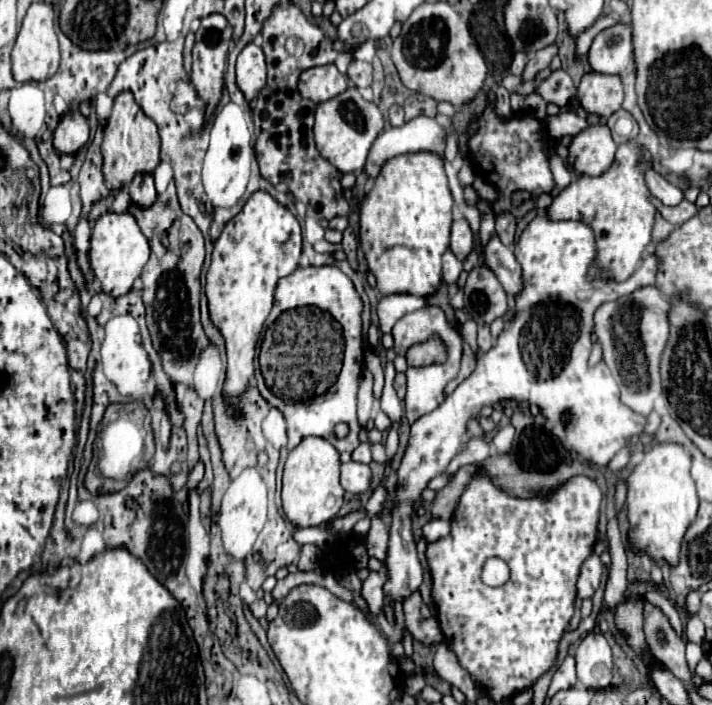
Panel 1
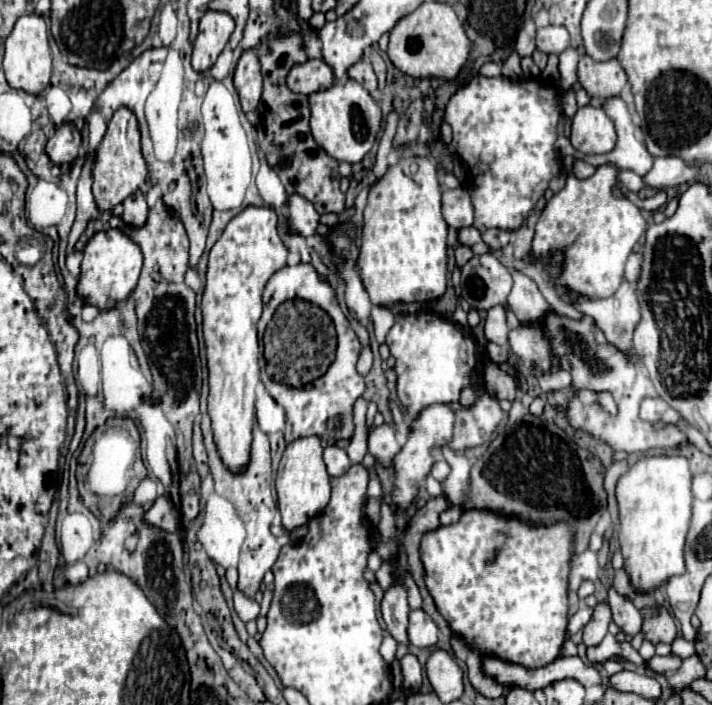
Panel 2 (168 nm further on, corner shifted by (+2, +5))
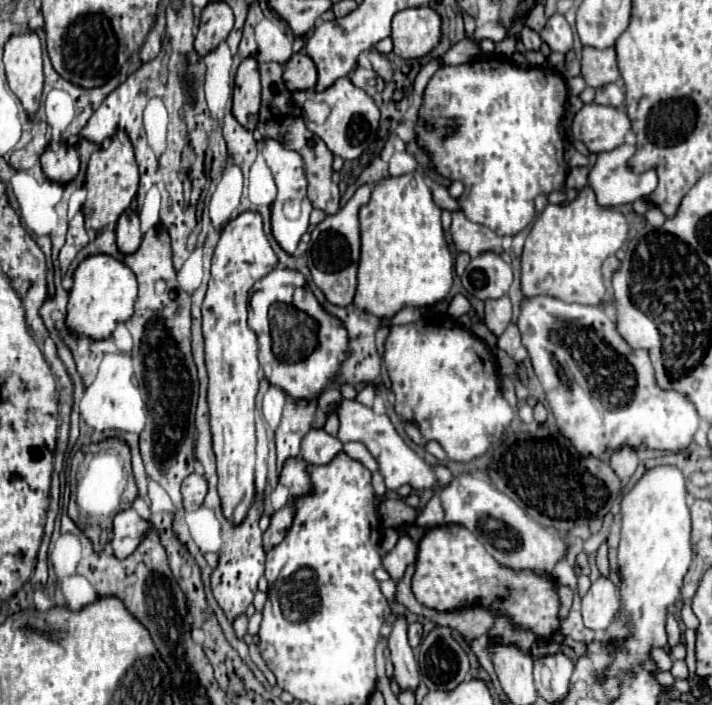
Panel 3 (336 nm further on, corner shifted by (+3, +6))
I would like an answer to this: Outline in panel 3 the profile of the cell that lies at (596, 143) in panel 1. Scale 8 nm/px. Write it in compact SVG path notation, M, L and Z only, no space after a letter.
M598 103L584 105L572 121L574 139L582 141L592 153L604 153L620 147L628 129L630 119L624 109L604 107Z

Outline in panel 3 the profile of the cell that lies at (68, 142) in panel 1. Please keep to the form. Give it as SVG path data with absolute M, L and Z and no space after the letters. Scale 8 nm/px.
M60 143L58 147L48 147L42 153L42 171L48 179L58 181L58 183L68 183L78 175L80 167L80 157L76 147Z

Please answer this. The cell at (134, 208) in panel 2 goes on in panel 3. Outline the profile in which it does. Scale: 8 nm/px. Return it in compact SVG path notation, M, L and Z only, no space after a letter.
M128 207L118 223L116 223L116 243L118 243L118 249L122 253L134 253L138 249L142 241L142 231L140 231L140 217L136 213L136 209Z

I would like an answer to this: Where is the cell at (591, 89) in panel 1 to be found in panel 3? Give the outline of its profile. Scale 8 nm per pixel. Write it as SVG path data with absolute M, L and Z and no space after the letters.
M584 47L582 49L582 77L584 81L598 89L600 85L616 83L620 79L620 71L616 65L616 53L614 49L594 49L594 47Z

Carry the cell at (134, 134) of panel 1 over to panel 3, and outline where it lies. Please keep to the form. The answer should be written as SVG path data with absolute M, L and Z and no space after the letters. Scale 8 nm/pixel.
M118 129L110 141L108 149L98 149L92 153L88 169L86 169L86 189L88 197L84 201L84 217L88 231L102 231L106 225L116 223L120 213L128 209L138 191L138 165L134 159L134 149L130 137L124 129Z

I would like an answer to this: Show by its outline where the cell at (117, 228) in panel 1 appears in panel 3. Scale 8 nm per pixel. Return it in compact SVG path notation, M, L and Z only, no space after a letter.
M106 253L90 255L74 271L74 285L70 289L66 325L76 335L88 335L90 339L110 337L116 325L124 323L132 315L136 293L136 275L132 273L132 269L128 269L128 265L124 265L124 261L114 259Z

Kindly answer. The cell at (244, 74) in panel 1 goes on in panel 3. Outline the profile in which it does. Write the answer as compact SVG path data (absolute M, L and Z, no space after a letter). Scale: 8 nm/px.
M248 57L240 63L234 81L234 117L248 129L254 131L260 111L260 71L256 57Z

